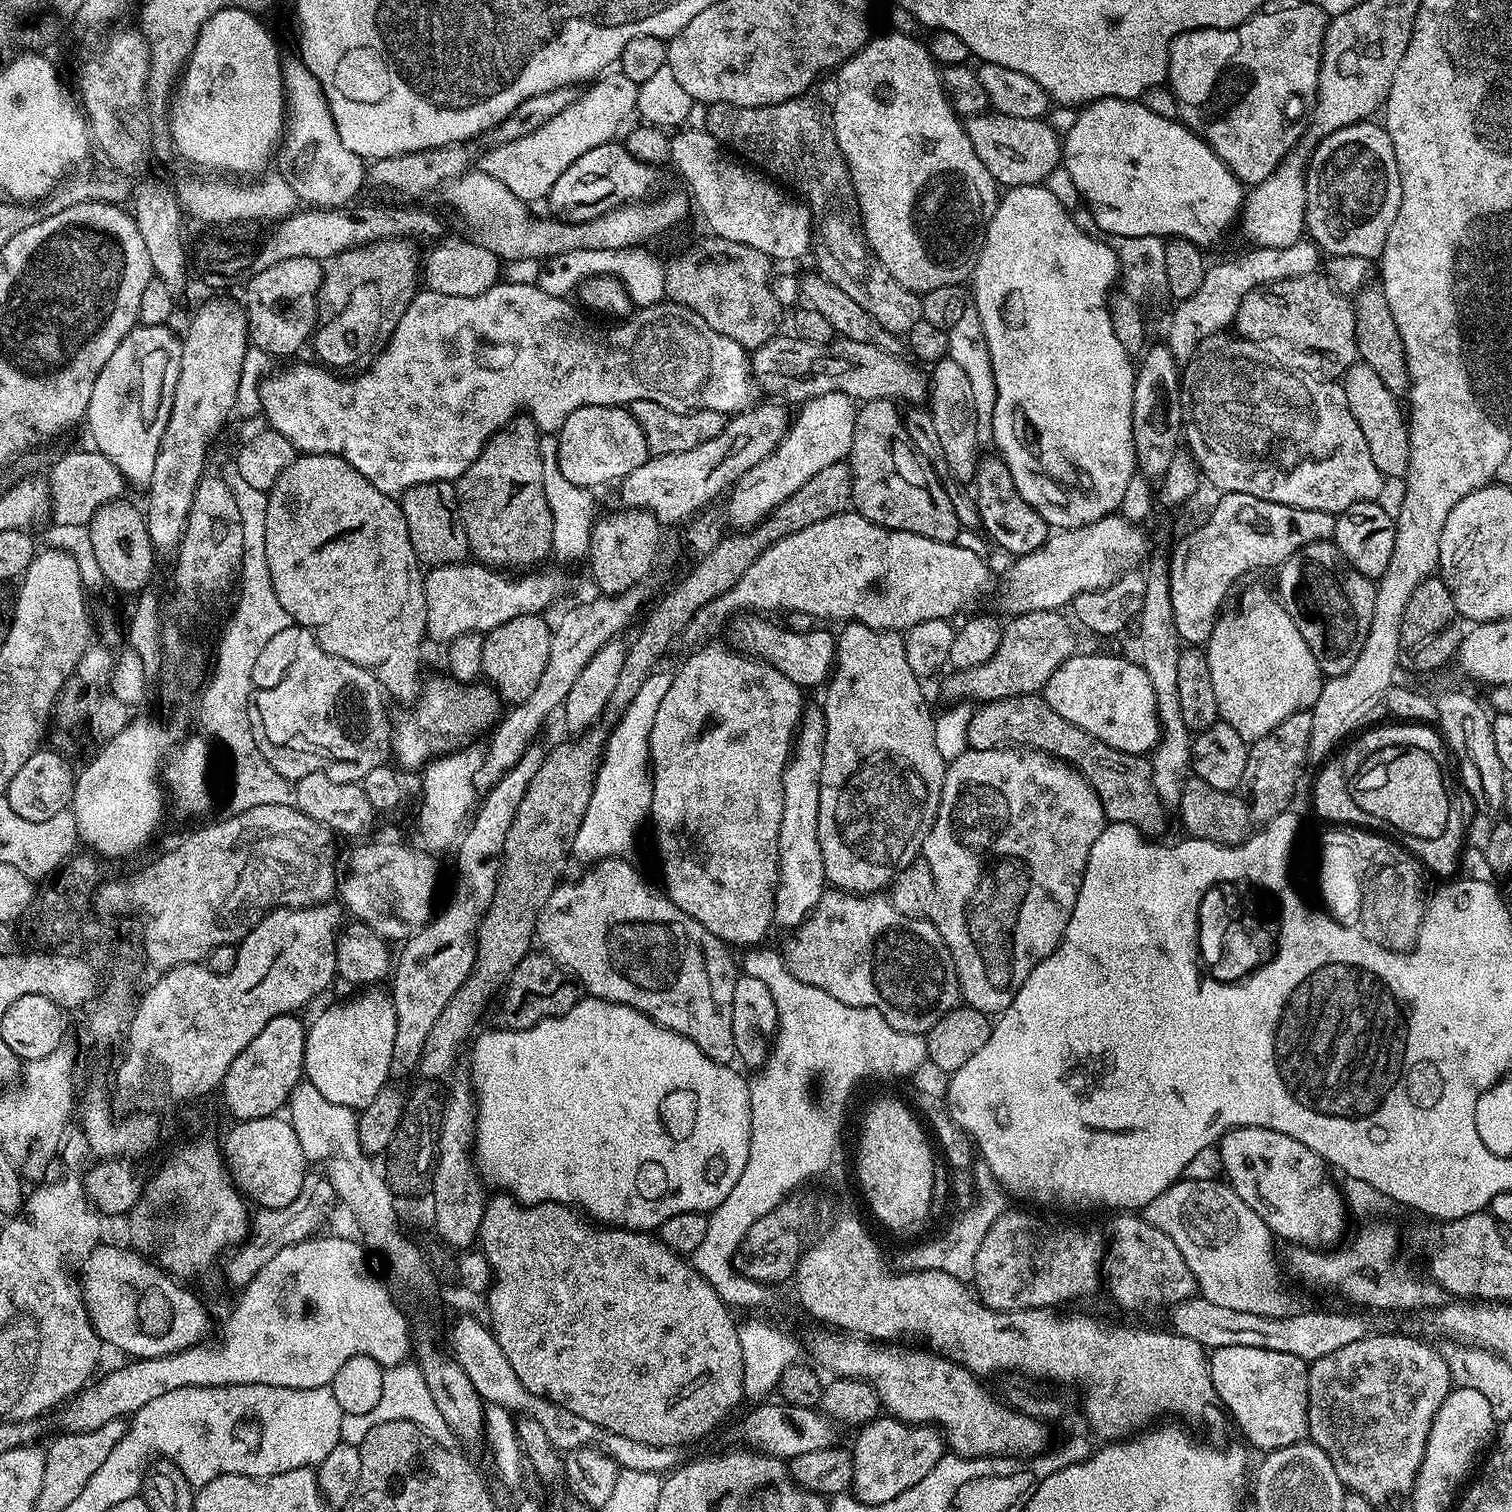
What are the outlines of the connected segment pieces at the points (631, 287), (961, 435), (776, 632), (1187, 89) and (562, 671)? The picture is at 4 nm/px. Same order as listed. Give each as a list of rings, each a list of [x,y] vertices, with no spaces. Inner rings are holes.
[[[633,248],[625,249],[619,256],[597,256],[592,252],[574,251],[562,255],[556,255],[547,259],[540,269],[538,287],[554,297],[569,297],[578,287],[581,281],[594,273],[602,271],[613,274],[624,284],[624,289],[631,298],[635,307],[656,305],[661,303],[666,296],[665,267],[657,258],[644,250]],[[572,291],[572,293],[570,293]]]
[[[950,356],[944,357],[930,372],[928,409],[933,416],[935,431],[943,447],[945,459],[954,478],[965,484],[977,475],[980,462],[977,449],[982,445],[978,434],[978,419],[975,417],[974,394],[964,370]]]
[[[744,614],[733,619],[732,640],[736,643],[733,645],[758,660],[767,660],[801,690],[809,690],[808,688],[814,687],[815,684],[823,685],[834,668],[836,636],[828,632],[791,632],[790,629],[779,628],[768,620],[771,619],[760,614]]]
[[[1193,28],[1180,32],[1166,48],[1168,58],[1168,86],[1171,86],[1177,100],[1186,106],[1204,105],[1211,99],[1215,86],[1230,58],[1241,46],[1239,29],[1235,28]]]
[[[639,584],[617,596],[597,596],[598,598],[568,609],[557,624],[553,625],[550,657],[533,694],[513,705],[514,708],[508,714],[506,712],[491,731],[492,738],[489,746],[486,746],[484,760],[474,774],[473,784],[477,791],[487,792],[508,769],[517,764],[531,745],[531,738],[540,724],[563,707],[566,695],[578,680],[578,675],[589,664],[590,658],[602,646],[611,643],[617,637],[615,635],[637,614],[646,598],[643,588]]]

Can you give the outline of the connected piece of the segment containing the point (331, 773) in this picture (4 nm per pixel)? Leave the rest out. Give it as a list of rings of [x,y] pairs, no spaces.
[[[305,638],[297,646],[288,669],[282,672],[279,680],[284,683],[280,688],[282,696],[276,696],[274,691],[274,708],[270,708],[270,724],[266,726],[270,744],[282,745],[284,740],[290,740],[290,744],[296,742],[296,746],[304,748],[304,752],[312,742],[314,746],[328,748],[328,752],[332,752],[328,756],[334,756],[336,764],[334,766],[326,766],[330,762],[316,762],[316,764],[320,766],[322,774],[326,774],[334,782],[343,784],[363,782],[366,774],[374,770],[374,766],[389,763],[392,748],[390,719],[388,720],[387,714],[384,713],[385,693],[380,683],[374,678],[374,674],[370,674],[362,666],[354,666],[354,662],[346,662],[346,658],[326,654],[326,650],[322,650],[319,644]]]

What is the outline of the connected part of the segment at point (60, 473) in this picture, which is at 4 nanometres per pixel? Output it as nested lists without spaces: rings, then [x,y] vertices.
[[[70,452],[62,457],[46,476],[49,502],[51,504],[50,520],[62,526],[88,525],[99,508],[121,499],[125,495],[126,481],[120,468],[114,466],[110,458],[100,452]]]

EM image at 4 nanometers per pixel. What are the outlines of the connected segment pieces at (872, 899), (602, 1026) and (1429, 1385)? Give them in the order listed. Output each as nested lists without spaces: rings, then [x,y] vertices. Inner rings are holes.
[[[825,890],[814,910],[782,947],[782,955],[790,974],[818,990],[826,990],[830,998],[855,1008],[873,1008],[894,1026],[910,1034],[927,1034],[947,1012],[961,1007],[960,983],[952,951],[938,934],[931,919],[906,918],[880,894],[853,894]]]
[[[591,995],[587,998],[579,999],[570,1011],[562,1013],[560,1016],[549,1016],[547,1019],[540,1020],[533,1025],[532,1028],[516,1029],[511,1026],[503,1027],[504,1028],[496,1028],[493,1032],[482,1033],[472,1046],[472,1078],[470,1077],[470,1080],[474,1085],[476,1109],[474,1161],[485,1185],[490,1186],[490,1184],[493,1184],[496,1190],[503,1190],[507,1195],[513,1196],[516,1200],[519,1200],[521,1204],[575,1202],[593,1221],[599,1222],[601,1225],[614,1228],[630,1228],[633,1230],[659,1229],[660,1224],[666,1222],[670,1218],[674,1218],[674,1214],[686,1214],[687,1212],[711,1213],[712,1209],[718,1207],[718,1205],[728,1197],[730,1190],[734,1190],[738,1178],[742,1178],[742,1170],[746,1170],[750,1134],[752,1133],[752,1107],[748,1101],[750,1084],[747,1079],[744,1081],[743,1078],[735,1072],[735,1067],[719,1064],[710,1058],[706,1058],[702,1054],[702,1050],[698,1050],[698,1046],[694,1046],[694,1042],[690,1042],[690,1038],[686,1038],[677,1032],[672,1032],[669,1028],[663,1028],[662,1025],[657,1024],[649,1018],[649,1016],[644,1015],[643,1012],[640,1012],[636,1008],[631,1008],[626,1004],[615,1004],[613,1001],[601,1000]]]
[[[1366,1334],[1323,1358],[1309,1363],[1308,1434],[1330,1458],[1349,1492],[1362,1494],[1371,1504],[1383,1506],[1391,1496],[1411,1493],[1426,1450],[1426,1438],[1438,1406],[1451,1392],[1454,1381],[1441,1351],[1406,1334]]]

